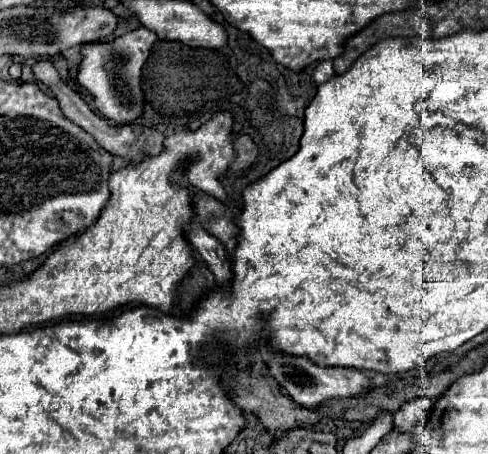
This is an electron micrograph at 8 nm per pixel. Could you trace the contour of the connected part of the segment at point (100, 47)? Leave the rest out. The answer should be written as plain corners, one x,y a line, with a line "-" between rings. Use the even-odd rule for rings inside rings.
145,26
135,28
111,42
95,42
83,46
83,60
79,64
77,80
83,88
93,94
93,104
99,114
105,118
125,124
141,116
143,112
143,92
141,92
141,66
145,64
151,46
159,40
159,36

